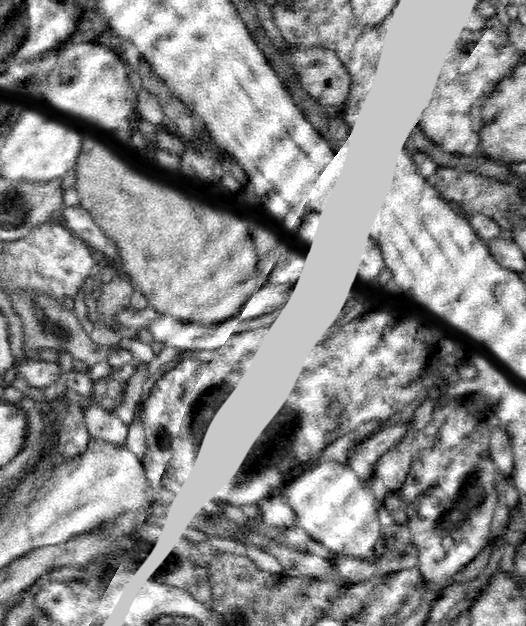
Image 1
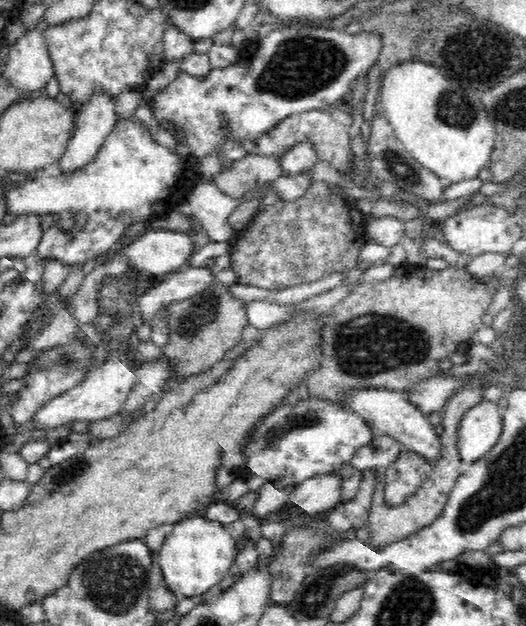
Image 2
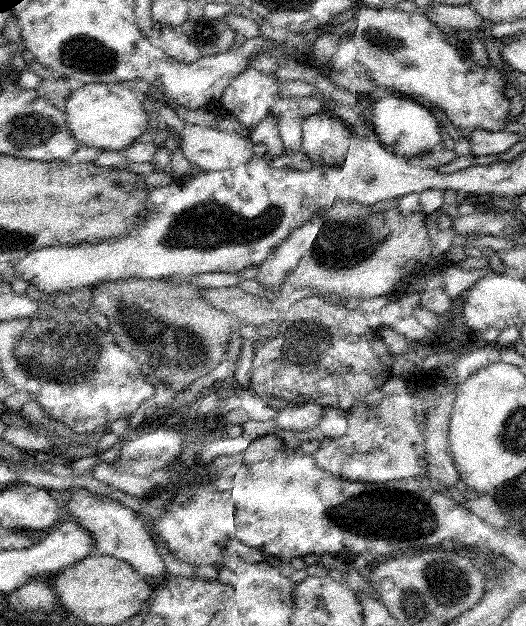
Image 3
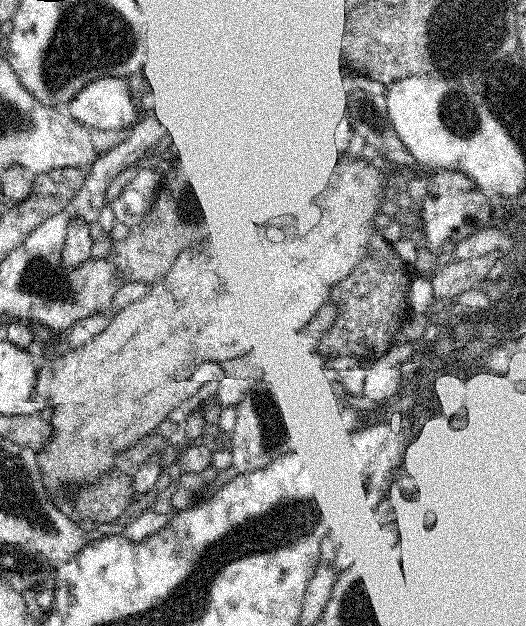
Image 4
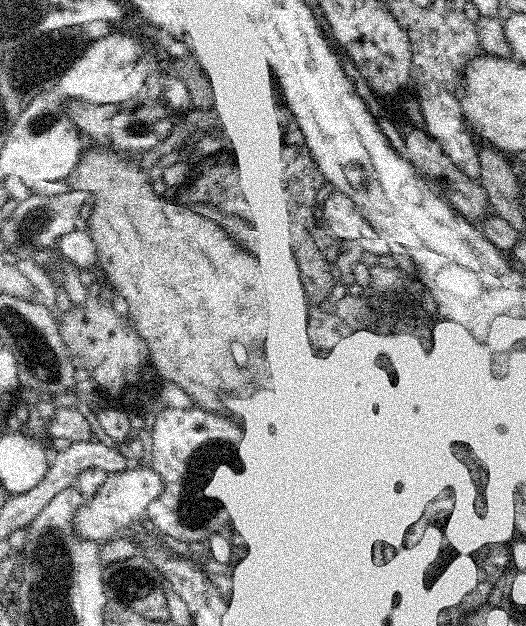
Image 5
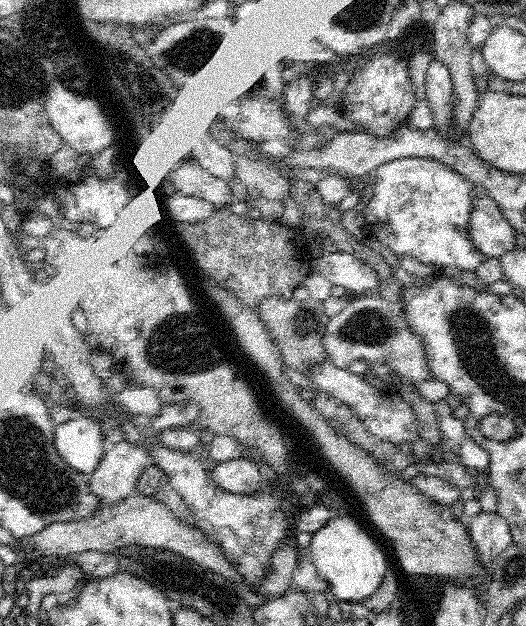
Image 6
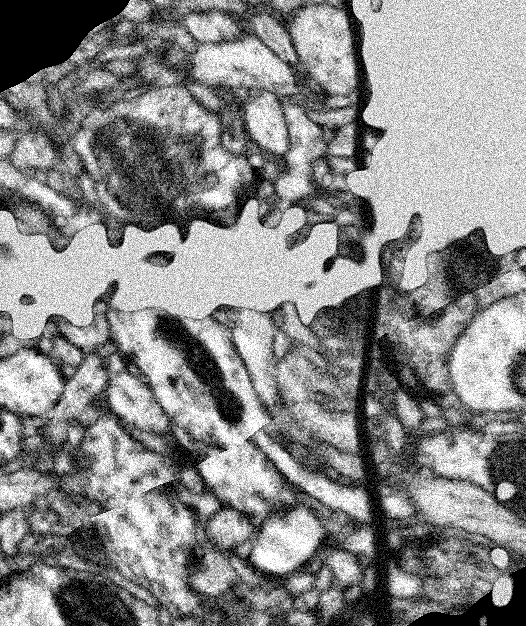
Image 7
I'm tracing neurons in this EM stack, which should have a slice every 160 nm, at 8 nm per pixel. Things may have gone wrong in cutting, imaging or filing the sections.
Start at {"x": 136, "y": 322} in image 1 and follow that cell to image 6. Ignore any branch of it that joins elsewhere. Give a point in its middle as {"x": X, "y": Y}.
{"x": 388, "y": 418}

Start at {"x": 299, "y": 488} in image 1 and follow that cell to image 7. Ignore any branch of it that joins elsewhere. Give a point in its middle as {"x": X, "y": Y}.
{"x": 27, "y": 382}

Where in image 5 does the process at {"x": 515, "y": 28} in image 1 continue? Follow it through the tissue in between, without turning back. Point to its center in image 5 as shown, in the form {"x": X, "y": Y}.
{"x": 490, "y": 31}

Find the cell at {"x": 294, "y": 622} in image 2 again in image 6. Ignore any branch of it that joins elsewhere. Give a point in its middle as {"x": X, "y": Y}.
{"x": 282, "y": 617}

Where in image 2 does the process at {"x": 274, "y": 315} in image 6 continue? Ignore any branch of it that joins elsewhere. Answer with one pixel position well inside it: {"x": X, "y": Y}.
{"x": 200, "y": 331}

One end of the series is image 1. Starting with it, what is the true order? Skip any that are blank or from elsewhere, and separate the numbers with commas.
1, 5, 4, 6, 2, 3, 7

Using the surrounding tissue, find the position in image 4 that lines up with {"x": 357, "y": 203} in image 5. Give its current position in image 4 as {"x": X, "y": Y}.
{"x": 398, "y": 390}

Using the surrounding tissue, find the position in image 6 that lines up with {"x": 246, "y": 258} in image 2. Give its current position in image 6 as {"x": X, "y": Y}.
{"x": 278, "y": 280}

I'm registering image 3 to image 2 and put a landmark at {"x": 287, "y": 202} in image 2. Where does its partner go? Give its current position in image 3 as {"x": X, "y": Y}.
{"x": 324, "y": 402}

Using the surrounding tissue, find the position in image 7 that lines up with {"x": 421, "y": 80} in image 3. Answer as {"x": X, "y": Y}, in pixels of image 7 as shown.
{"x": 261, "y": 607}

